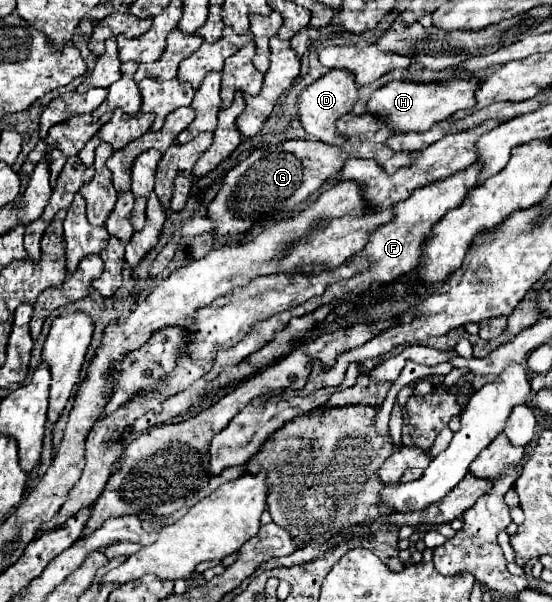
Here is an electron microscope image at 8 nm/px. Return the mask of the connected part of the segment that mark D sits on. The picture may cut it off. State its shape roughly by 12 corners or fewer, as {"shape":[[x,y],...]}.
{"shape":[[333,68],[301,92],[311,140],[343,142],[335,122],[359,100],[351,72]]}

